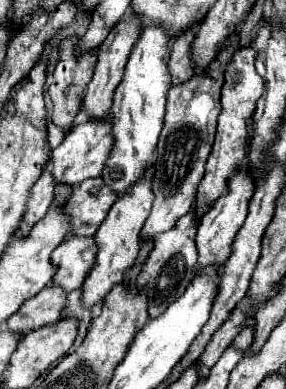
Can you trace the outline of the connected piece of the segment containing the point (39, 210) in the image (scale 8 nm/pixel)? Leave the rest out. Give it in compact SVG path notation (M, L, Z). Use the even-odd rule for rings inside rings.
M44 166L38 182L30 188L28 208L26 208L26 214L24 214L24 222L20 224L22 232L28 232L32 228L32 224L38 222L46 214L46 210L54 202L54 188L56 188L56 180L54 180L50 168Z

